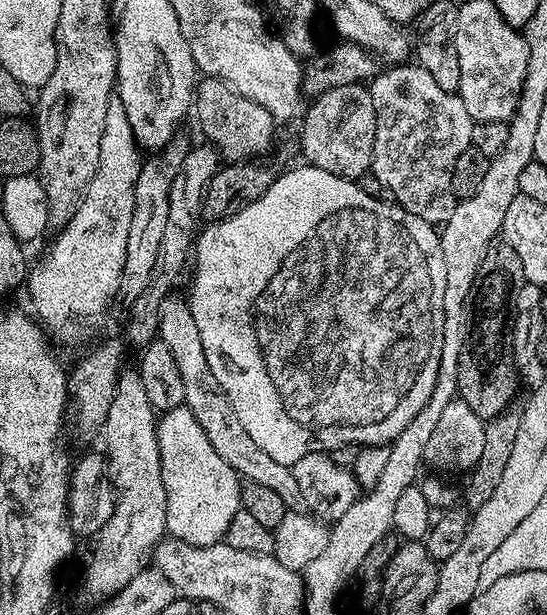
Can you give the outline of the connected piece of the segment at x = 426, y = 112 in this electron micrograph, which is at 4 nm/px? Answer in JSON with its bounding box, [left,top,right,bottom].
[368,64,475,224]

